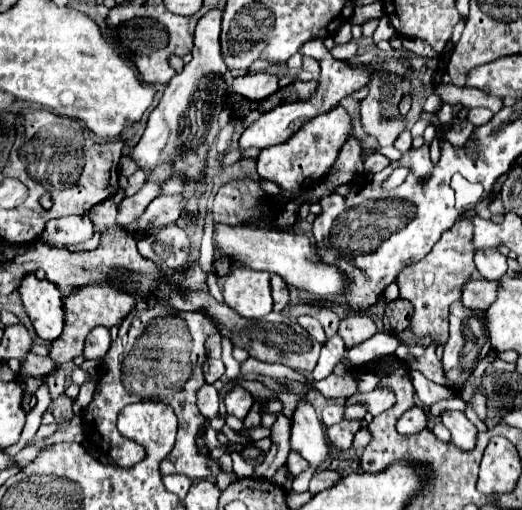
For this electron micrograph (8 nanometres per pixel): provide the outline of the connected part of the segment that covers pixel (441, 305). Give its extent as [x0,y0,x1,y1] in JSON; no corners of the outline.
[397,218,475,344]

